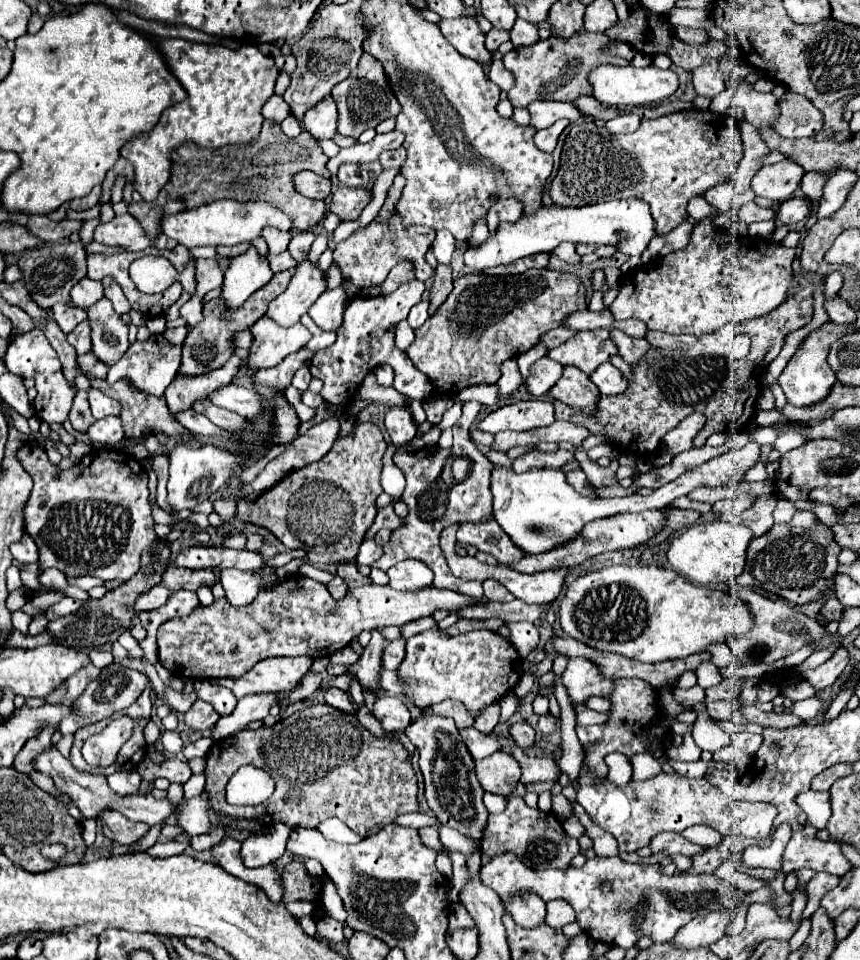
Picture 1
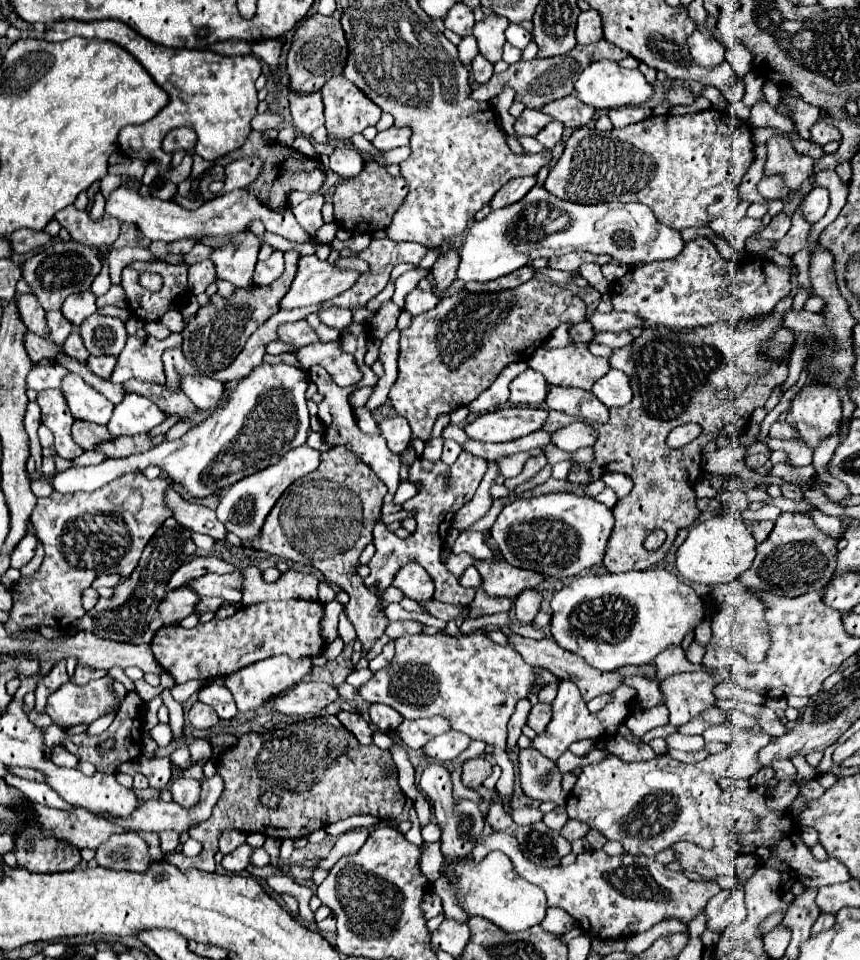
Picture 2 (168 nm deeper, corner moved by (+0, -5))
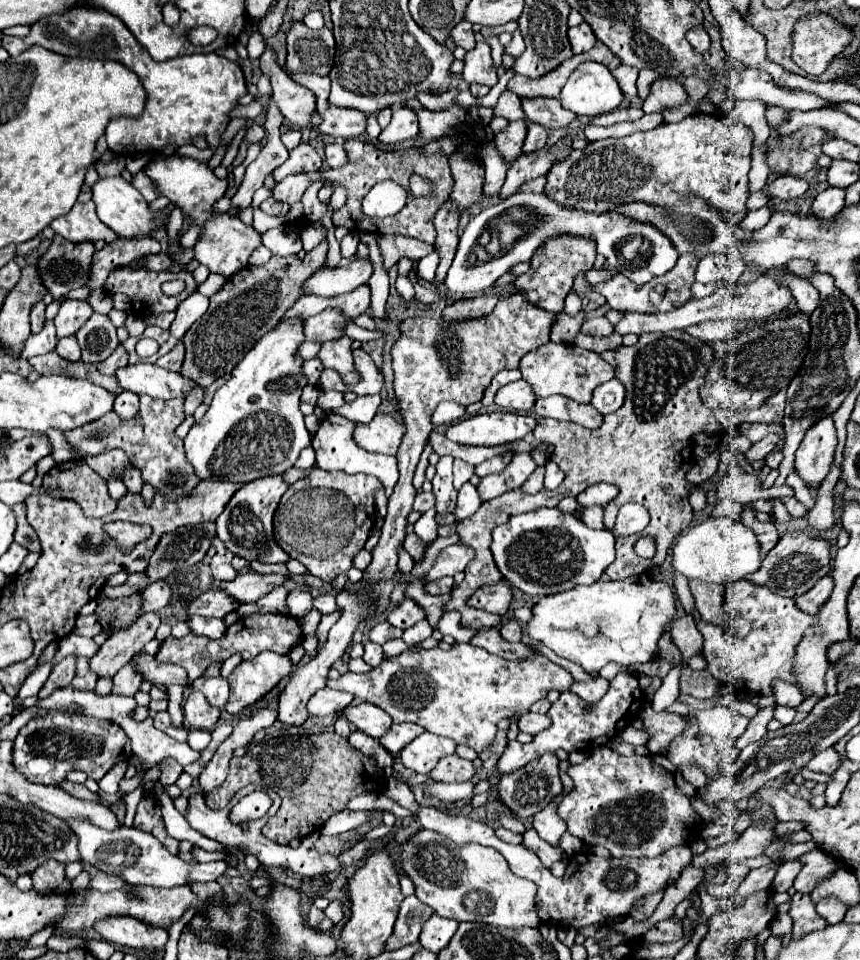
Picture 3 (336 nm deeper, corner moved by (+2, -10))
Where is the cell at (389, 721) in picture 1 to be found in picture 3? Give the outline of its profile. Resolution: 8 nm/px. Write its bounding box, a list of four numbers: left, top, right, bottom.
[341,703,393,739]

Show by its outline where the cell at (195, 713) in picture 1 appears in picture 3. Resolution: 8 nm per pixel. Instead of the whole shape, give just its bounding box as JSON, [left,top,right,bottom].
[183,691,221,731]

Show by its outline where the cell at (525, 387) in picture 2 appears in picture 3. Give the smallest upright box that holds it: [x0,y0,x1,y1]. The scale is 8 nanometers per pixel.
[495,379,537,411]

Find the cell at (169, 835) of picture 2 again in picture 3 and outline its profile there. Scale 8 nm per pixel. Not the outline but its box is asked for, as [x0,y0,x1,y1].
[133,793,179,855]

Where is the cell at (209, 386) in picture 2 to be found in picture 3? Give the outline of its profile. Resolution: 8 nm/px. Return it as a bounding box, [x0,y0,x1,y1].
[115,363,197,399]

